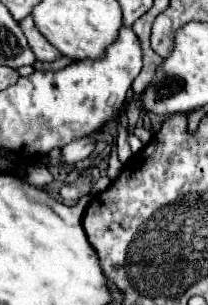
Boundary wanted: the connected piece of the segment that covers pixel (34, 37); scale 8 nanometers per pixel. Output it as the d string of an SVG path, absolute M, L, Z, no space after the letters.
M31 16L23 18L23 20L19 22L19 26L23 28L23 34L27 36L27 42L31 44L31 50L35 50L37 60L41 60L41 62L53 62L55 58L61 56L61 54L55 52L55 48L37 32L37 28L35 28Z

